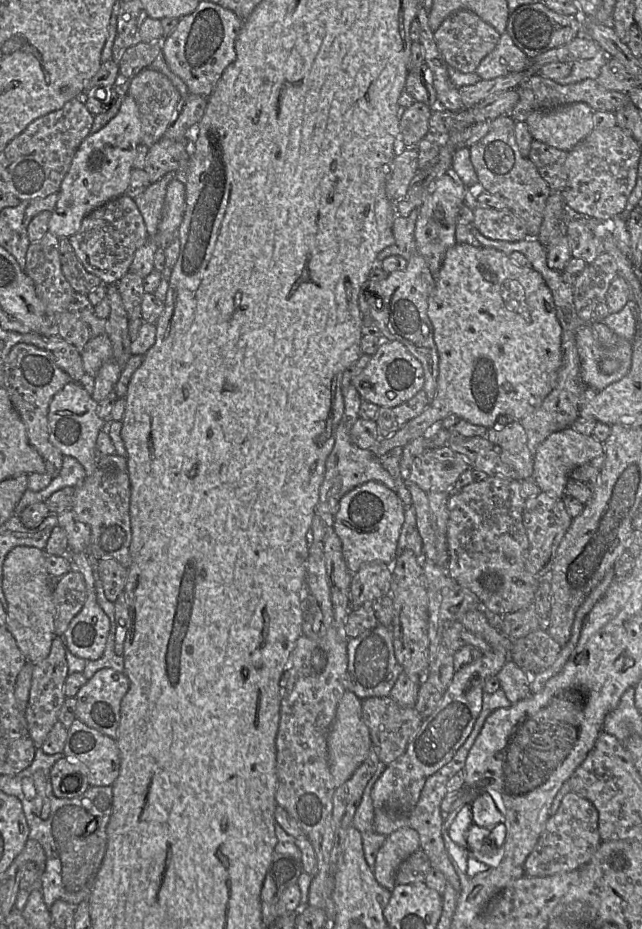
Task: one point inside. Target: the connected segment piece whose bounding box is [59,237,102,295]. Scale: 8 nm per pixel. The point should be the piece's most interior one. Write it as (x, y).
(82, 281)

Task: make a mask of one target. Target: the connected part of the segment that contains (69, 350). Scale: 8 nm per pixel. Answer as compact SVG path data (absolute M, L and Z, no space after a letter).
M58 335L47 337L45 349L53 355L56 364L64 370L74 382L80 381L85 375L80 350L62 337Z

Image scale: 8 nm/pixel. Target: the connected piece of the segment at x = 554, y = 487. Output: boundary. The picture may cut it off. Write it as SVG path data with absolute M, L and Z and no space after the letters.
M572 427L550 434L533 454L532 479L540 488L554 498L563 498L564 489L570 473L578 466L589 463L592 459L602 455L603 443L592 435L578 433Z

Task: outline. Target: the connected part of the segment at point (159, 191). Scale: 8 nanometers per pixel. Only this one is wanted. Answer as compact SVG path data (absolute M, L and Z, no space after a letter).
M176 172L167 173L157 182L150 184L143 193L134 198L134 201L143 216L150 237L155 236L158 233L167 187L176 177Z

